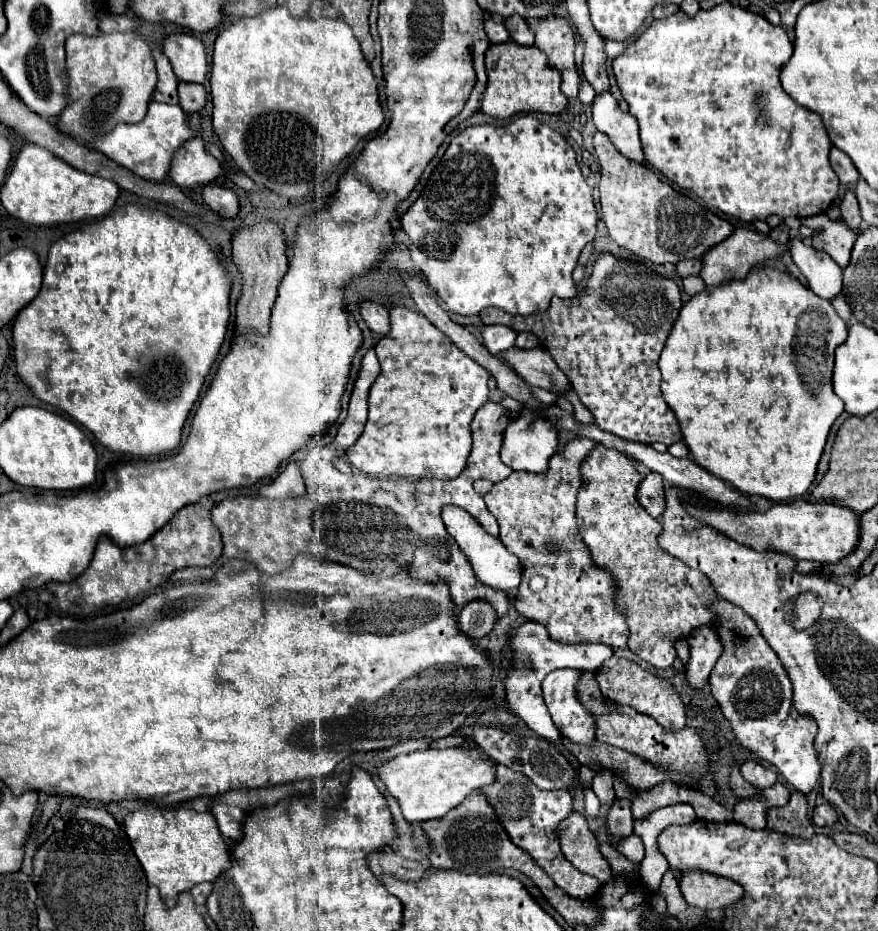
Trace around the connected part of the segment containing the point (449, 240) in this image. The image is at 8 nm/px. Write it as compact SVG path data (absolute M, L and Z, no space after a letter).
M522 115L516 121L496 127L496 125L470 125L464 131L460 131L448 145L442 161L432 171L432 175L426 181L426 187L422 189L420 197L412 203L412 207L400 217L402 231L410 237L410 257L414 265L420 269L420 273L428 279L428 285L434 289L436 297L444 301L448 311L454 311L458 315L478 315L486 307L500 307L502 311L508 311L512 315L532 315L538 311L546 311L550 307L552 297L560 299L572 299L576 295L576 285L572 279L572 269L578 263L580 251L594 239L596 235L596 207L592 201L592 191L582 177L582 171L576 161L576 153L572 145L554 129L540 123L536 117Z

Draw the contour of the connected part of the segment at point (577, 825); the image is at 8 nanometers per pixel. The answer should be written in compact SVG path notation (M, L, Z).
M574 811L568 819L560 823L560 845L564 857L582 873L600 879L600 883L608 883L612 871L608 861L600 853L600 843L594 833L588 829L588 821Z

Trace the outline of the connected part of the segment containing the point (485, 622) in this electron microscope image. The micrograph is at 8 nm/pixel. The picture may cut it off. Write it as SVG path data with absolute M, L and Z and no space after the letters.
M472 601L458 615L458 627L464 635L480 639L488 635L496 625L496 611L486 601Z

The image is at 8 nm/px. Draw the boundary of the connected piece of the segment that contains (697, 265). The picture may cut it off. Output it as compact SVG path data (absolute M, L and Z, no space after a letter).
M686 259L686 261L680 261L676 265L676 273L682 275L682 277L688 277L688 275L698 275L702 269L702 261L692 261L692 259Z

